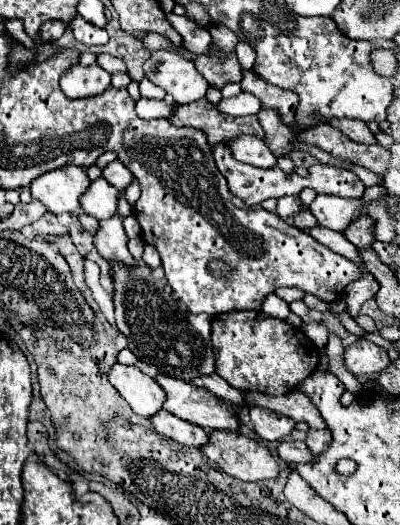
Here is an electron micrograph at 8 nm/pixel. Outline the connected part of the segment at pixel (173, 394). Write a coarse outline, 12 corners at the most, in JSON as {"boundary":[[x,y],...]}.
{"boundary":[[156,375],[162,407],[204,429],[238,429],[236,407],[210,391]]}

